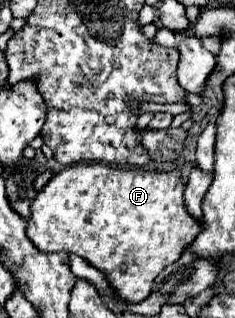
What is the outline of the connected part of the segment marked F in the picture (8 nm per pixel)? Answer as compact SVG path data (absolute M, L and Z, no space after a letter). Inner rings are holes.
M81 162L57 172L31 204L27 236L41 252L73 252L85 258L95 268L101 268L117 296L127 302L141 302L151 294L155 276L171 262L179 260L183 250L203 230L201 220L195 220L183 200L185 182L175 170L145 170L145 168L115 168L109 164Z

